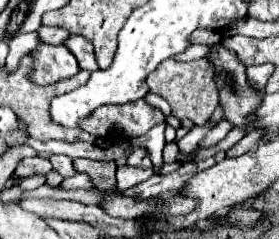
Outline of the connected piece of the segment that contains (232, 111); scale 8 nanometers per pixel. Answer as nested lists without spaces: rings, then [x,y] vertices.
[[[222,45],[212,49],[210,59],[216,65],[216,85],[220,89],[220,105],[224,107],[226,119],[234,127],[248,125],[250,119],[246,117],[260,105],[262,95],[248,83],[244,63],[234,51]]]

